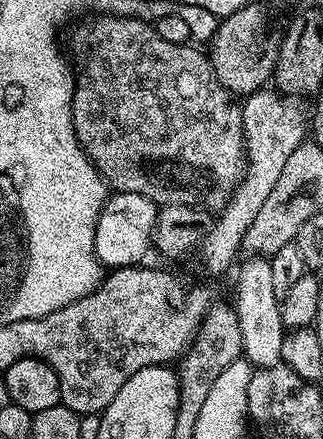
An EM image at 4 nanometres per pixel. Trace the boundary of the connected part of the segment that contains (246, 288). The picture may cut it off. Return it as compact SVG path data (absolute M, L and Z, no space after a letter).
M251 256L239 270L239 279L235 282L235 302L233 309L241 324L242 357L252 367L277 366L281 362L281 344L285 327L281 320L279 304L281 299L273 292L273 275L271 264L266 257Z

